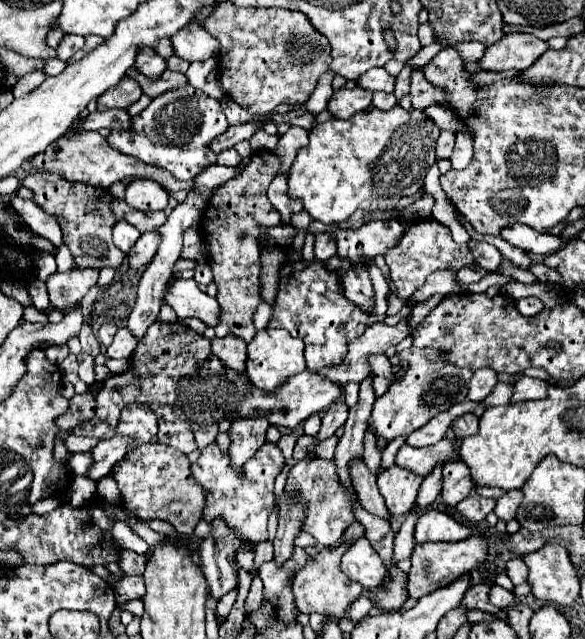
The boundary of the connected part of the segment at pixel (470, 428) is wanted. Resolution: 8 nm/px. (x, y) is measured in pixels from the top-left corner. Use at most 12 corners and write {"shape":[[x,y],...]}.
{"shape":[[471,412],[453,422],[457,438],[473,436],[479,430],[479,418]]}

